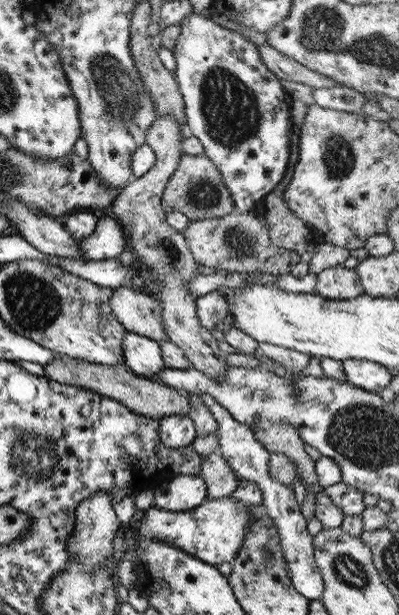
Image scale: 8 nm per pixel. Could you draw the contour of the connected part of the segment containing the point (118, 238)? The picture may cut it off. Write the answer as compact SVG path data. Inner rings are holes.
M98 212L97 225L89 237L79 241L82 256L86 261L102 261L116 258L123 250L127 250L127 239L121 227L113 217Z

